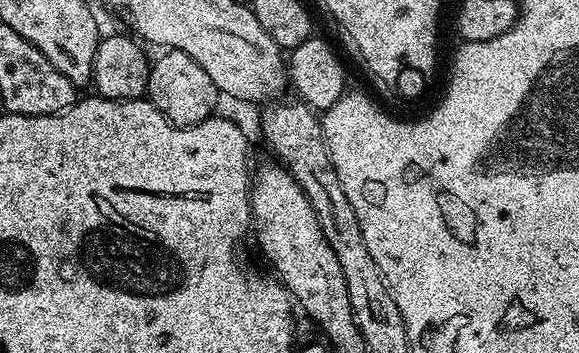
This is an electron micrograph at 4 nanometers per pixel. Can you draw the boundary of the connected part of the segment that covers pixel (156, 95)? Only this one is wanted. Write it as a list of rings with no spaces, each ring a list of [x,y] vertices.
[[[177,49],[161,52],[161,57],[151,62],[152,70],[148,76],[147,100],[162,114],[167,121],[177,127],[187,127],[202,123],[217,112],[216,97],[218,91],[214,87],[214,79],[202,71],[190,55]]]

